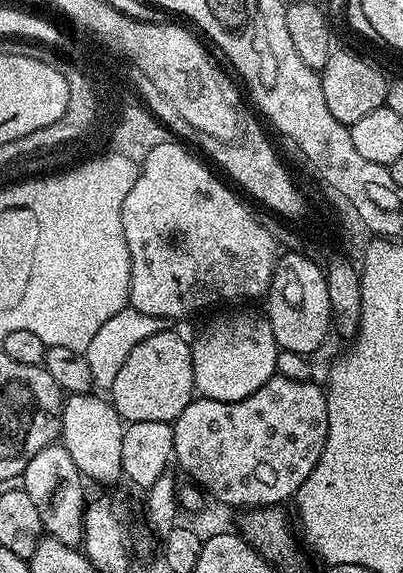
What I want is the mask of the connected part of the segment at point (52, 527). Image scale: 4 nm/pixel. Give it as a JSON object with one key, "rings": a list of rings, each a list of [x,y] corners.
{"rings":[[[53,444],[42,448],[22,473],[22,488],[34,500],[38,508],[38,516],[42,516],[42,524],[47,537],[62,540],[62,544],[79,547],[84,541],[84,498],[85,479],[80,470],[70,460],[70,452],[63,444]]]}

